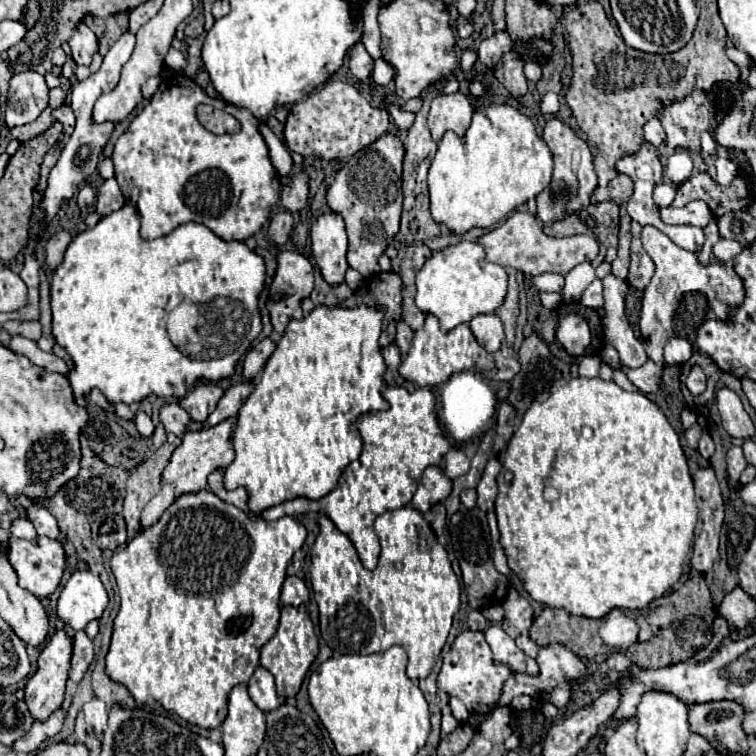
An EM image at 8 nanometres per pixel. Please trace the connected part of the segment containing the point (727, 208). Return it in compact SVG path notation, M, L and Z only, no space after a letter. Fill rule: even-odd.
M700 170L678 186L678 194L672 206L684 206L694 198L702 198L710 206L712 214L720 218L732 210L746 210L752 204L754 194L750 180L744 174L738 174L732 184L722 186L706 170Z

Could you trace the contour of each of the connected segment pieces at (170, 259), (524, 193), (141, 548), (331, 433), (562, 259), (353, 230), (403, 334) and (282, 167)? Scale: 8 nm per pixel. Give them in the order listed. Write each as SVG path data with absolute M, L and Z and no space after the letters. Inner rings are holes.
M130 204L122 206L110 216L104 216L94 228L80 232L70 242L64 254L64 262L52 274L52 282L50 282L52 336L74 362L68 380L75 398L86 396L94 388L98 388L112 404L140 402L150 394L166 396L166 398L168 396L182 398L198 380L218 382L222 378L232 376L238 360L248 352L250 344L262 331L263 324L258 312L258 294L262 292L264 278L266 278L264 260L252 250L248 250L244 242L224 242L222 238L212 234L206 226L196 222L182 224L176 230L172 230L168 236L150 242L140 238L138 228L140 228L140 216L136 208ZM170 300L172 300L172 308L176 308L182 302L194 302L204 314L204 350L200 350L202 360L196 360L200 354L184 356L168 340L164 316L170 312ZM246 332L250 334L248 340L250 344L244 344ZM236 344L244 344L244 346L236 346ZM220 346L236 346L238 348L236 358L212 360L218 356Z
M486 102L474 110L468 130L458 136L452 130L438 142L438 152L428 170L430 210L438 224L446 224L452 232L464 234L470 228L488 228L506 218L516 206L540 194L552 178L552 154L546 142L536 134L534 122L510 104Z
M202 488L192 494L182 494L176 498L176 502L160 516L160 520L148 528L142 528L128 544L124 550L116 552L110 560L112 574L116 576L118 592L120 592L120 612L114 620L114 632L112 632L112 642L110 650L106 656L106 674L114 680L124 684L130 694L136 698L136 702L146 704L150 698L156 700L164 710L178 714L190 724L202 726L202 728L218 728L224 718L226 718L226 708L228 708L228 694L236 684L246 684L250 676L254 674L256 666L260 664L260 648L276 634L278 628L278 618L280 618L280 588L286 578L286 568L296 552L296 548L302 548L306 540L306 528L304 524L294 518L294 516L284 516L278 522L266 522L260 516L246 514L238 510L232 504L222 502L212 490Z
M322 304L322 306L316 306L306 318L294 320L294 322L290 322L286 326L280 342L276 344L274 354L268 358L268 362L264 366L262 378L258 380L254 392L248 396L248 400L240 408L238 422L236 422L236 428L234 428L234 438L232 438L234 440L236 458L224 470L224 486L228 490L244 486L248 490L248 494L250 494L248 506L250 506L250 510L254 514L262 512L264 508L276 506L280 502L292 500L296 496L306 496L306 498L312 498L312 500L318 500L318 498L326 496L338 484L338 478L344 474L344 468L360 456L360 452L362 452L362 438L360 438L360 432L356 428L356 418L360 414L364 414L364 412L370 412L370 410L388 410L388 402L382 398L382 374L384 374L386 366L384 366L380 344L378 344L378 338L380 338L380 332L382 332L382 318L384 318L384 314L378 308L370 308L366 304L360 304L360 306L354 306L354 308L342 308L342 306L332 306L330 308L330 306Z
M514 212L498 228L480 236L478 242L484 246L486 258L490 262L496 262L504 268L506 266L516 268L530 276L538 276L538 274L546 274L546 272L566 276L574 266L578 266L582 262L590 262L598 256L598 242L594 236L574 234L574 236L566 236L566 238L552 238L552 236L544 234L540 224L542 224L540 218L530 212Z
M384 134L368 148L356 152L336 172L334 182L328 188L328 204L346 222L348 232L348 264L364 278L380 272L378 256L384 254L388 242L394 238L400 226L402 212L402 142L394 134Z
M400 320L396 328L398 328L398 334L396 334L396 344L398 344L398 348L400 348L402 358L406 358L408 348L410 348L410 344L412 344L412 336L414 336L414 332L412 332L412 328L410 328L404 320Z
M260 124L260 134L264 136L264 140L266 140L266 144L268 144L270 160L272 160L272 164L274 164L276 172L278 172L280 176L286 176L286 174L290 172L290 168L292 168L292 158L290 158L290 152L286 150L284 142L282 142L278 136L274 136L274 132L272 132L266 124Z

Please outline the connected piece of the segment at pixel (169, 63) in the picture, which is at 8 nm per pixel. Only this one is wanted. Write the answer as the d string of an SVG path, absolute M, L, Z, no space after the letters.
M172 48L172 50L166 54L164 64L166 64L168 70L182 70L182 68L186 66L186 60L184 60L184 56L182 56L178 50Z

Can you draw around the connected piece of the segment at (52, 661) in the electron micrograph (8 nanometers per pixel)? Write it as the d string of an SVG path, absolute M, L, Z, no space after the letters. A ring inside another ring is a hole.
M64 628L56 630L56 634L50 638L50 642L46 644L46 648L42 650L42 654L38 658L36 674L32 678L28 678L28 682L26 682L26 706L36 720L46 720L64 702L64 688L66 688L66 680L68 680L68 672L70 672L72 646L74 646L72 634L68 634Z

